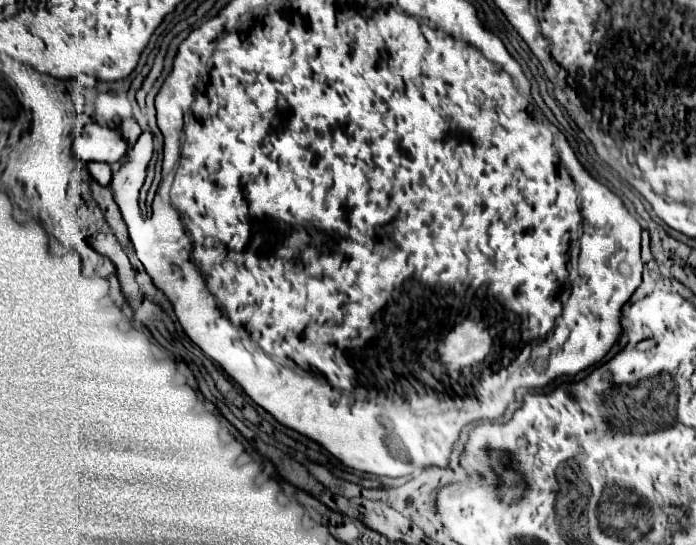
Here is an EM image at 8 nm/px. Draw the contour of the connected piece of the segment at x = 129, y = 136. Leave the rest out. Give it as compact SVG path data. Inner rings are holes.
M127 118L127 120L121 122L121 134L125 136L125 140L127 140L129 144L133 144L133 142L139 138L139 134L141 134L141 126L137 124L137 120Z

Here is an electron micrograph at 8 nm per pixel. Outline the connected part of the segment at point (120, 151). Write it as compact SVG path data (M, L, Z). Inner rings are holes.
M95 122L87 124L75 138L73 154L81 162L121 162L127 154L127 142L111 128Z

